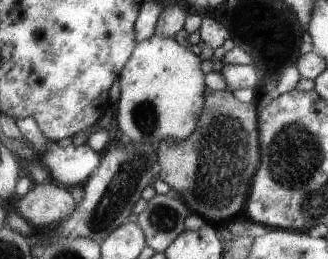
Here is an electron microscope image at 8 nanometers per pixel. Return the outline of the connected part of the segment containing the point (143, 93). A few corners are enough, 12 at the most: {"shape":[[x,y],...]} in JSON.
{"shape":[[138,41],[117,123],[141,144],[185,140],[205,109],[201,59]]}

